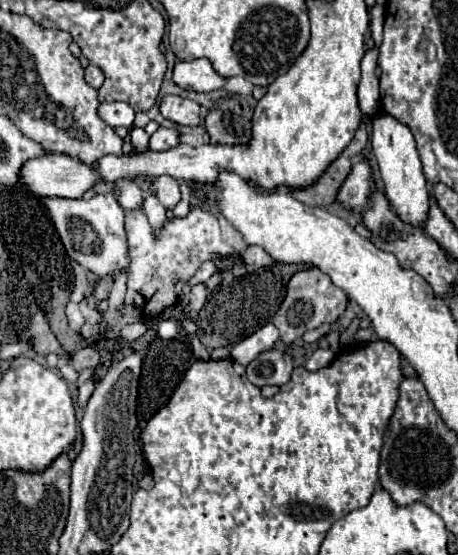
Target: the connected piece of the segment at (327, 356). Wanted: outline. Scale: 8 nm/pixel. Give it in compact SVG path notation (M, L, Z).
M319 348L319 350L315 350L315 354L305 362L305 368L307 368L309 372L317 372L317 370L329 366L329 364L333 362L333 358L335 358L333 350L321 350L321 348Z

